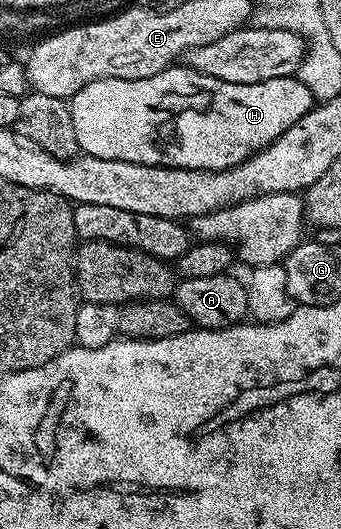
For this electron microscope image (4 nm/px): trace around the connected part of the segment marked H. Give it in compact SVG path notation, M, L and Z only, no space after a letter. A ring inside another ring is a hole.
M173 65L167 67L162 73L145 79L99 79L98 81L90 81L90 85L78 89L78 93L72 96L70 106L72 108L72 120L74 121L74 133L78 137L78 145L83 154L102 157L110 161L130 161L151 167L225 171L242 161L246 161L252 152L269 147L279 135L286 133L286 129L290 129L290 125L294 125L307 111L312 110L314 100L310 89L306 89L306 85L302 85L299 77L262 81L254 85L234 85L230 81L218 81L218 77L206 77L187 65Z

